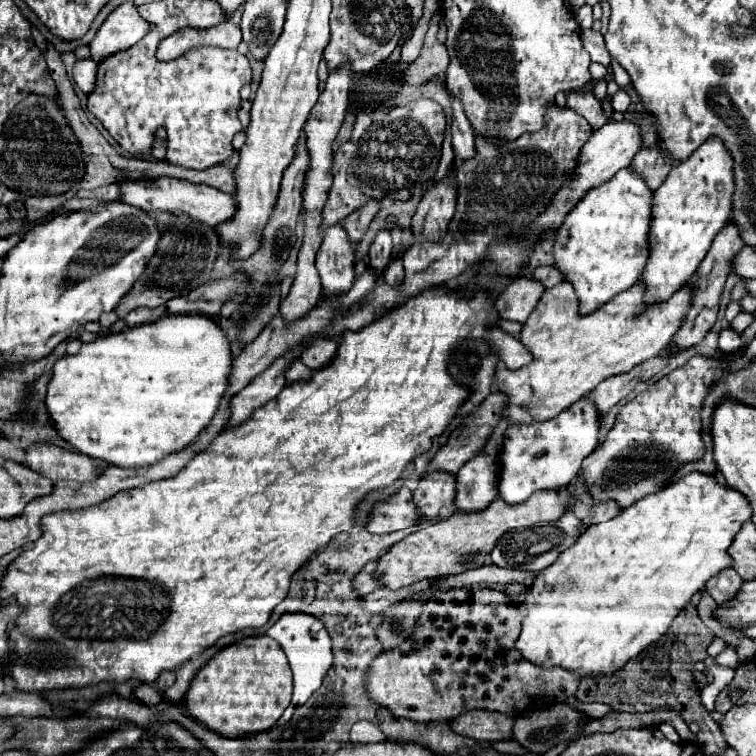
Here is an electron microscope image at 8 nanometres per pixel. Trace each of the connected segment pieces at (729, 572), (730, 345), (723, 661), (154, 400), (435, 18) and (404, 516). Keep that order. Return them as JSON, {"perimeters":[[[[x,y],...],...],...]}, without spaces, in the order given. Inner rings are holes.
{"perimeters":[[[[727,567],[707,581],[707,591],[717,603],[725,603],[733,599],[733,595],[737,595],[741,583],[741,577],[731,567]]],[[[724,329],[719,334],[718,347],[721,351],[726,354],[731,354],[739,351],[743,344],[741,341],[740,334],[733,331],[732,329]]],[[[727,643],[725,649],[717,655],[717,663],[723,665],[723,667],[737,667],[739,661],[737,661],[737,645],[735,643]]],[[[169,315],[165,319],[145,323],[145,325],[137,325],[137,327],[129,327],[129,329],[119,331],[119,333],[99,335],[95,341],[83,343],[79,353],[69,355],[69,357],[61,357],[53,365],[53,371],[51,371],[53,377],[49,379],[49,385],[47,385],[45,407],[47,407],[47,413],[49,413],[53,427],[61,435],[61,439],[67,441],[75,451],[79,451],[91,459],[103,459],[109,465],[145,467],[145,465],[151,465],[151,463],[163,459],[165,455],[173,453],[173,451],[185,449],[209,425],[209,421],[213,419],[217,405],[225,393],[225,387],[229,383],[227,377],[229,377],[229,365],[231,363],[233,363],[233,359],[231,359],[231,351],[229,351],[229,341],[227,341],[223,329],[219,325],[215,325],[209,317],[203,317],[203,315]]],[[[433,13],[429,19],[429,31],[421,47],[421,55],[403,71],[403,81],[407,85],[421,85],[437,75],[443,75],[447,69],[447,51],[445,45],[437,41],[441,13]]],[[[401,487],[395,495],[385,501],[377,501],[371,507],[365,529],[369,533],[393,533],[393,531],[415,531],[417,507],[411,501],[411,489]]]]}

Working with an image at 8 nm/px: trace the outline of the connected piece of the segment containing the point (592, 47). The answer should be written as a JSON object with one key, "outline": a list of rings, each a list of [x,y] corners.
{"outline":[[[591,28],[581,31],[581,40],[584,49],[591,55],[591,61],[597,61],[605,67],[609,67],[611,55],[606,49],[604,37],[600,32],[593,31]]]}

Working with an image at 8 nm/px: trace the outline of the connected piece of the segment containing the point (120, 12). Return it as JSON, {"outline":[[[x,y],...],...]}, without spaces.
{"outline":[[[131,1],[123,3],[107,17],[91,41],[91,59],[101,63],[105,57],[133,47],[147,35],[147,31],[149,23],[145,23],[145,19],[137,13],[137,7]]]}

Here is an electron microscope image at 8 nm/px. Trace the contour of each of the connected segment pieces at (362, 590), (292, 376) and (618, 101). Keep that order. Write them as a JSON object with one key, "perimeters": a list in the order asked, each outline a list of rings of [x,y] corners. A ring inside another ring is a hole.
{"perimeters":[[[[369,561],[369,563],[367,563],[367,565],[365,565],[365,567],[351,579],[351,583],[353,583],[353,591],[355,591],[357,597],[369,595],[369,593],[375,591],[377,587],[381,587],[379,581],[373,577],[375,567],[377,567],[377,563],[375,563],[375,561]]],[[[295,361],[289,369],[287,369],[287,381],[295,383],[295,381],[309,381],[313,377],[313,371],[307,369],[301,361]]],[[[619,91],[615,97],[611,97],[611,105],[613,105],[613,111],[619,111],[619,113],[625,113],[627,107],[629,107],[631,99],[625,91]]]]}

